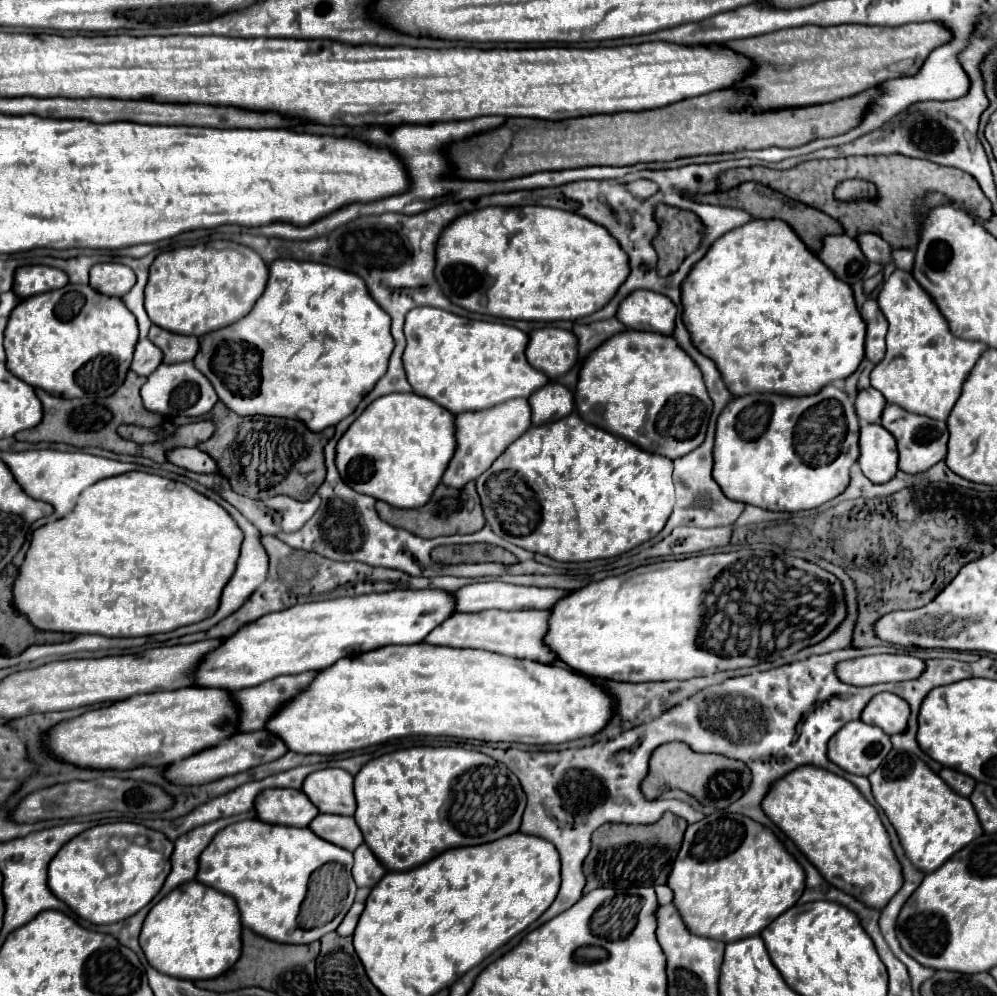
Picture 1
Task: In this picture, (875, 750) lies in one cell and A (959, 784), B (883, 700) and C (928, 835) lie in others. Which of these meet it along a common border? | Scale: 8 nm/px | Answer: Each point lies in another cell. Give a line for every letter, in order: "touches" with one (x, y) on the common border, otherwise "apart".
A: apart
B: touches (875, 725)
C: touches (881, 762)

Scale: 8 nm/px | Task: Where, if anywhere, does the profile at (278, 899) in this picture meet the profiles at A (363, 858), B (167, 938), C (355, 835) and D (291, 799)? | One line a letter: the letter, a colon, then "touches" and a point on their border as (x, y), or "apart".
A: touches (352, 860)
B: touches (223, 893)
C: touches (328, 841)
D: touches (280, 824)

